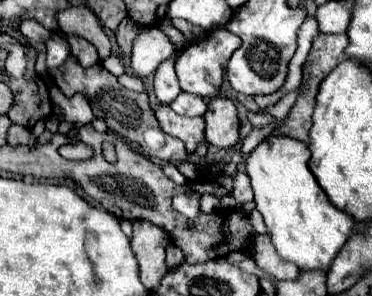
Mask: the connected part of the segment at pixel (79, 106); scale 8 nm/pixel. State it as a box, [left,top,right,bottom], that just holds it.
[50,87,94,123]

